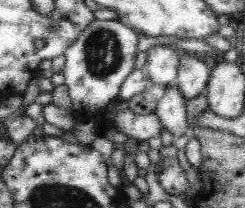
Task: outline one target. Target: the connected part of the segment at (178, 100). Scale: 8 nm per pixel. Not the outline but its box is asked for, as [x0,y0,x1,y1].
[154,86,191,139]

